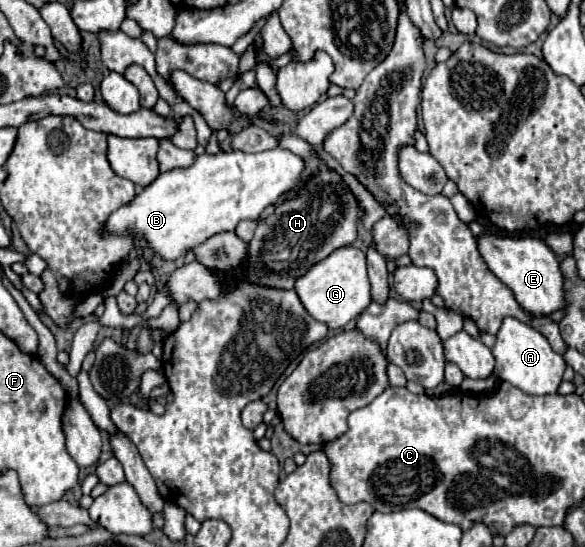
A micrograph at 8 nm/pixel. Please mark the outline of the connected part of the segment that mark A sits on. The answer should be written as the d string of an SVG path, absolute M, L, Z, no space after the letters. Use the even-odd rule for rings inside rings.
M505 317L503 325L497 333L497 343L491 351L495 357L493 375L497 379L507 381L529 395L555 395L557 393L557 389L563 381L567 363L565 363L563 355L555 353L549 345L549 341L533 327L521 323L515 317Z

